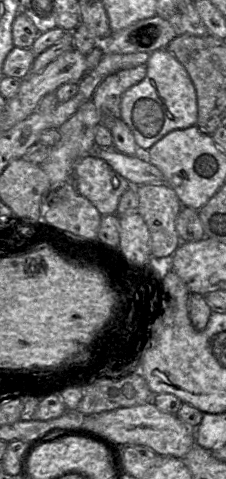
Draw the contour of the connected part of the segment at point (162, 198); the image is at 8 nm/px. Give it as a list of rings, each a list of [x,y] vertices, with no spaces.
[[[142,184],[135,187],[139,201],[137,212],[150,233],[151,256],[172,256],[180,245],[176,218],[183,206],[178,196],[167,184]]]

